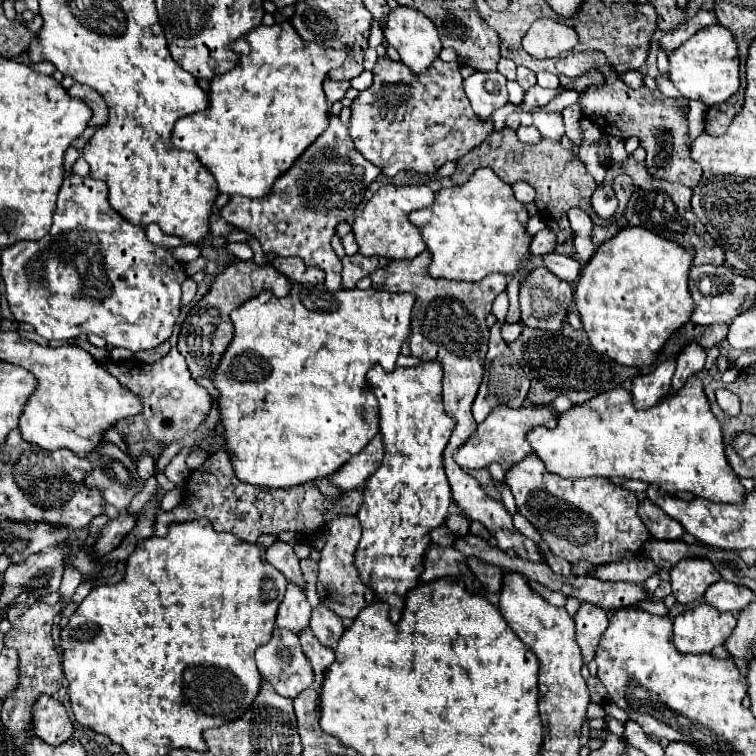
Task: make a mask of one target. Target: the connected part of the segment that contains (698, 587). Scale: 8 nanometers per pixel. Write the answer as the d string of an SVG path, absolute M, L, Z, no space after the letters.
M686 558L670 572L672 594L682 606L690 606L692 602L700 600L706 588L718 580L720 574L716 574L716 568L708 560L700 558Z

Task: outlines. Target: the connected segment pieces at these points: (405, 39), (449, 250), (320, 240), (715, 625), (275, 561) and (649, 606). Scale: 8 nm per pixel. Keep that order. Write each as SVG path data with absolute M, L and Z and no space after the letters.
M394 8L386 20L386 32L384 38L390 46L394 46L400 54L400 60L412 70L412 74L422 74L428 70L428 66L438 58L442 44L438 38L438 30L434 28L434 24L430 20L426 20L426 16L422 16L418 10L414 8Z
M480 168L470 176L470 180L462 186L442 188L436 194L432 208L416 210L410 214L410 222L420 230L422 240L426 242L428 250L432 252L432 264L428 268L430 276L434 278L448 278L448 280L464 280L464 282L478 282L488 274L502 272L514 274L530 260L530 240L532 236L526 230L528 212L526 208L514 198L514 190L510 184L502 182L494 170Z
M330 116L328 130L302 154L302 158L276 180L272 192L266 198L252 200L232 196L222 208L222 218L238 230L254 236L266 254L276 256L302 256L306 264L318 266L326 272L326 288L342 288L342 264L330 246L330 238L336 234L336 226L344 220L352 220L356 206L362 202L366 188L378 176L374 168L352 144L348 128L340 118Z
M700 602L674 618L674 644L684 654L708 654L714 646L720 646L734 628L736 616L732 612L720 612L714 606Z
M282 540L274 542L274 544L266 550L266 560L268 560L272 566L276 566L276 568L286 576L288 582L298 584L300 588L306 586L306 582L304 582L304 578L302 578L302 572L300 572L300 566L298 566L298 556L294 554L294 550L292 550L290 544L286 544L286 542L282 542Z
M647 600L642 603L635 604L633 607L645 610L658 616L667 616L669 614L669 609L662 601L650 602Z

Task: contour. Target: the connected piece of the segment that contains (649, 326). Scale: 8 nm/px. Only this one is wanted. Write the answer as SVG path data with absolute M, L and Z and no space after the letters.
M624 228L612 240L604 242L592 260L582 266L582 276L576 282L576 308L592 348L606 354L614 362L632 368L648 368L656 362L668 338L690 322L694 302L688 292L688 274L692 268L694 250L686 250L670 240L662 240L644 228Z

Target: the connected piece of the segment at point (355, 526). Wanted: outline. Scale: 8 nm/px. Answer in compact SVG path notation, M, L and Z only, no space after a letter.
M342 516L338 520L332 520L324 530L326 544L320 554L320 562L318 562L316 592L322 600L322 604L346 622L356 620L360 610L374 602L374 592L370 592L370 588L366 588L362 584L362 580L358 580L358 572L354 568L354 552L356 552L360 534L362 534L362 526L358 524L356 516Z

